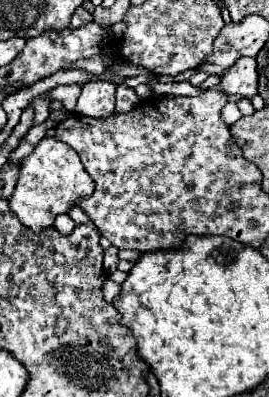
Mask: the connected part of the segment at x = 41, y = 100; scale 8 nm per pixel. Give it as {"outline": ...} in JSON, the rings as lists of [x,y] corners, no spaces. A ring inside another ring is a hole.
{"outline":[[[39,95],[33,99],[35,103],[35,117],[33,117],[33,123],[35,125],[41,125],[47,121],[49,117],[49,101],[47,101],[47,95]]]}

